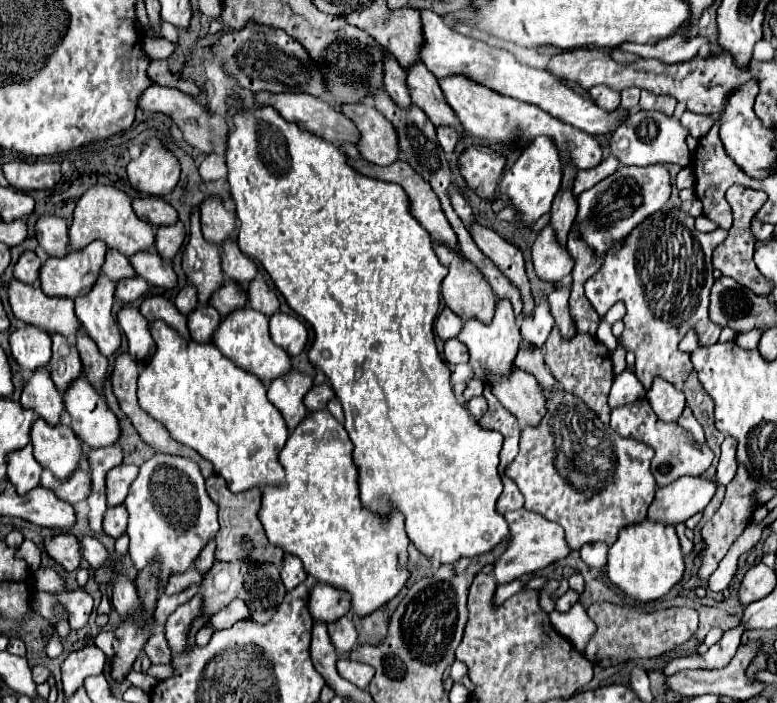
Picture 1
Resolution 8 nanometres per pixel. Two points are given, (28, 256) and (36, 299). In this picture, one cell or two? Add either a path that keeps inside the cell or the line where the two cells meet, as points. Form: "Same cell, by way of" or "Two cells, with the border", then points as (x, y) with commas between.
Two cells, with the border (14, 278), (17, 279), (17, 281), (22, 281), (23, 283), (26, 283), (27, 285), (36, 285), (39, 283)

